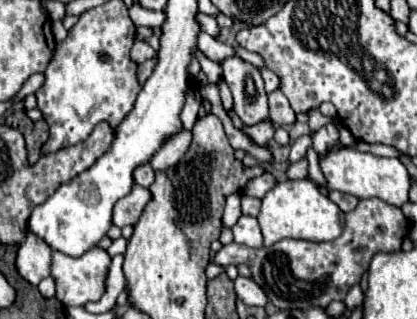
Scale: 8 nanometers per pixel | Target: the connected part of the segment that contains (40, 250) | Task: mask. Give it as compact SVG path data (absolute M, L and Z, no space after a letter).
M28 232L16 256L16 268L22 278L32 286L38 286L46 276L50 276L52 248L40 236Z

